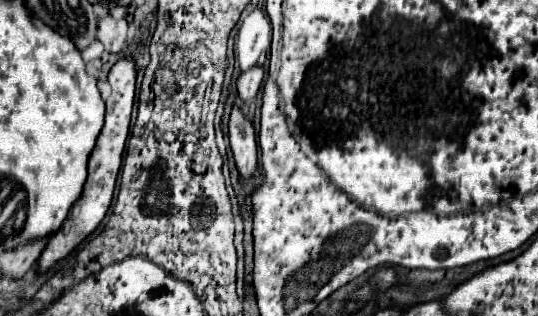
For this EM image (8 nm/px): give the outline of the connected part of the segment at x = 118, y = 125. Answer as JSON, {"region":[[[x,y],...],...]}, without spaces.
{"region":[[[125,54],[119,62],[113,64],[113,68],[109,72],[111,94],[105,100],[105,104],[107,104],[105,126],[91,152],[91,158],[89,158],[89,166],[87,166],[89,174],[87,174],[87,182],[83,186],[83,194],[73,204],[73,208],[71,208],[69,216],[65,218],[65,222],[61,224],[59,232],[47,242],[47,248],[43,250],[43,254],[39,258],[39,272],[45,272],[49,266],[53,266],[57,260],[65,258],[73,248],[77,248],[101,224],[101,220],[105,218],[105,214],[111,206],[115,180],[117,180],[117,172],[121,168],[121,158],[123,158],[123,150],[125,150],[125,142],[127,142],[127,134],[129,134],[131,108],[133,108],[133,96],[135,96],[135,78],[137,78],[137,68],[135,68],[133,56]]]}

